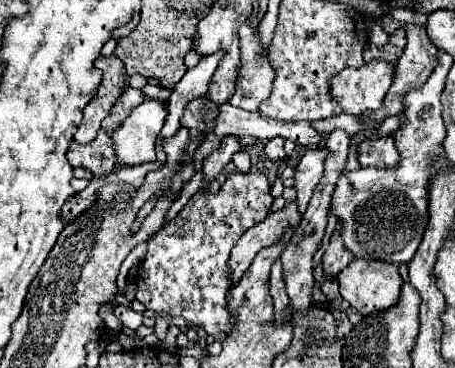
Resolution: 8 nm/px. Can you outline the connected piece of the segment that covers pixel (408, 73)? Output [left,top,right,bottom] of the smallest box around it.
[362,25,438,121]

